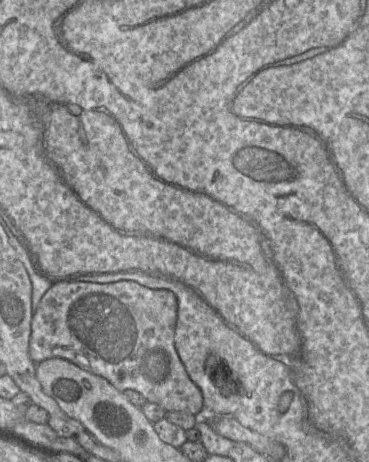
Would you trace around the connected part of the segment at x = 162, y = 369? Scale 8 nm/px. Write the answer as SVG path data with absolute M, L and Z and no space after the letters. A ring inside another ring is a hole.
M121 280L113 283L95 283L86 281L58 281L54 282L44 294L35 308L29 342L29 355L35 364L49 358L63 358L77 365L81 369L108 380L117 390L135 390L147 401L161 406L165 411L186 411L198 415L198 420L205 415L203 396L198 386L190 379L174 344L175 325L177 320L177 299L174 293L164 289L151 289L134 281Z

